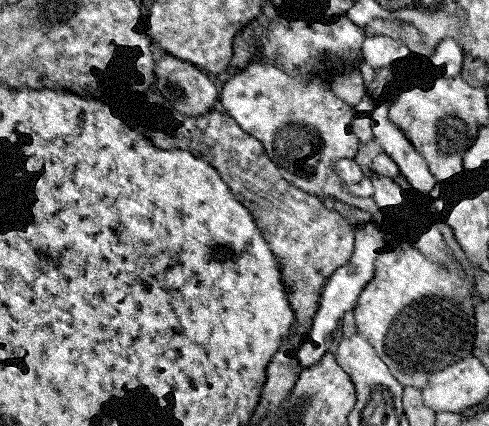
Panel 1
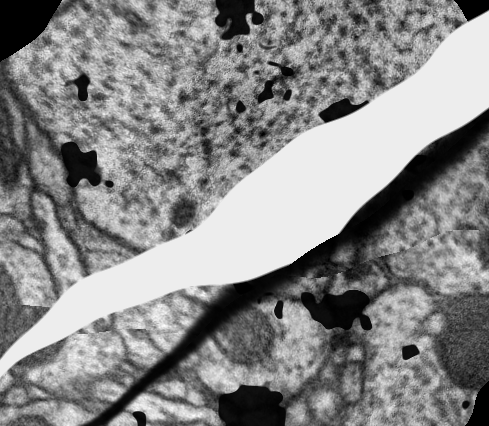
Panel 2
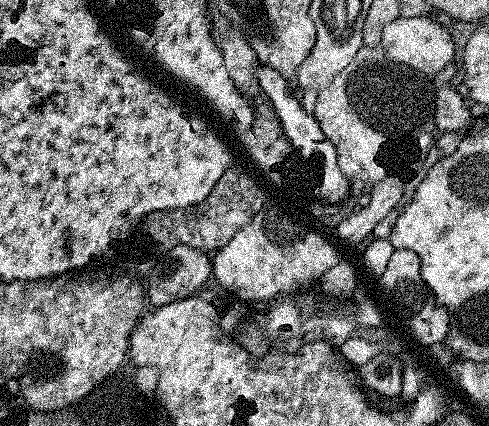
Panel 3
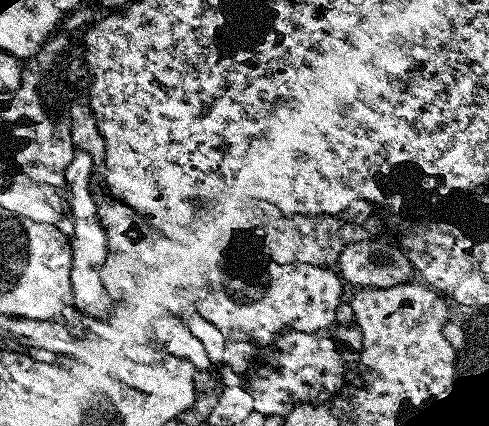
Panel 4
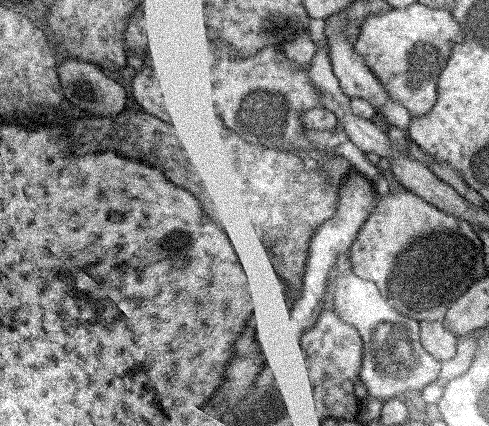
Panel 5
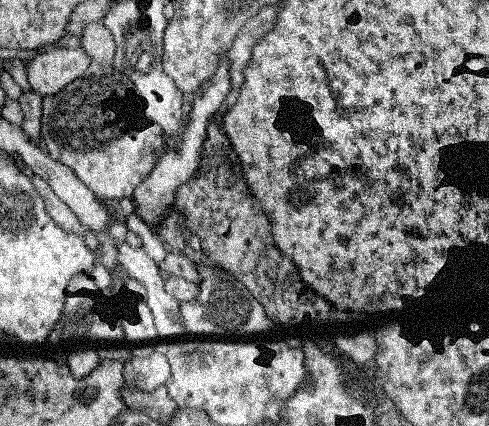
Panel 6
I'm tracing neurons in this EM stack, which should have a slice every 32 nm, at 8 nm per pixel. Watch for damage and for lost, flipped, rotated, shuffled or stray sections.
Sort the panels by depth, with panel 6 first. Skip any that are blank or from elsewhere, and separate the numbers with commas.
6, 5, 4, 1, 3, 2

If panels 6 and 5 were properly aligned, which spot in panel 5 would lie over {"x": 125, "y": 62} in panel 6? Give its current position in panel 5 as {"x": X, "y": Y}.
{"x": 405, "y": 328}

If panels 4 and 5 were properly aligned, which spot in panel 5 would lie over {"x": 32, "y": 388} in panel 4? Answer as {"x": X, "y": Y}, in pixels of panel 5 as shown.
{"x": 448, "y": 131}

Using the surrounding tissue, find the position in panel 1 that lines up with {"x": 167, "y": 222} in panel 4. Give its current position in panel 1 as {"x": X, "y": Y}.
{"x": 263, "y": 265}

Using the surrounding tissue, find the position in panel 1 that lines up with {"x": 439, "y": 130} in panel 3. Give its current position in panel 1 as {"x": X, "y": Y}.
{"x": 478, "y": 299}

